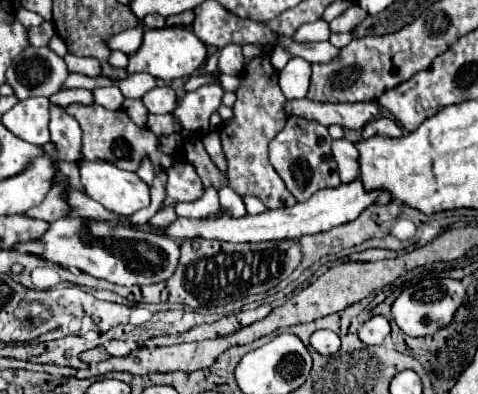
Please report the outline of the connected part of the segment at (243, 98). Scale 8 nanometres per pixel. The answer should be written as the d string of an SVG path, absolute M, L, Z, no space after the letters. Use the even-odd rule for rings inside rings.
M269 55L253 57L251 61L247 61L243 73L239 75L241 85L235 91L237 101L233 105L233 117L219 127L219 137L221 137L225 159L227 159L225 173L219 171L217 165L207 155L199 133L193 135L193 147L191 145L181 147L181 161L187 161L197 169L201 181L203 181L203 189L231 187L235 193L239 193L243 197L253 195L253 197L261 199L267 209L281 209L281 207L289 207L289 205L297 203L297 199L293 199L293 195L285 187L283 179L277 175L277 171L269 163L269 153L267 153L269 141L281 131L281 127L285 127L285 121L287 121L287 111L285 111L287 99L285 99L285 95L281 95L277 75L279 73L271 65Z

